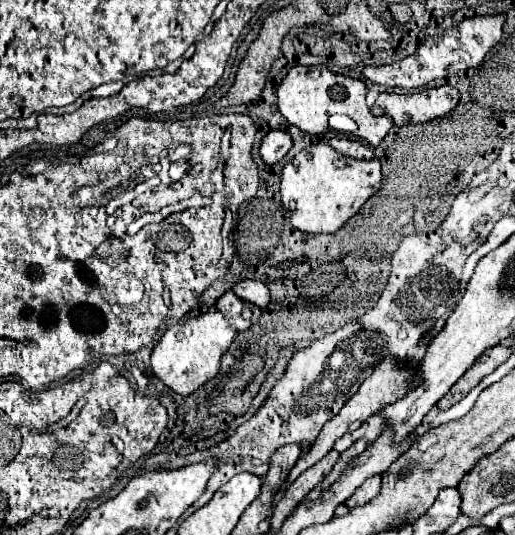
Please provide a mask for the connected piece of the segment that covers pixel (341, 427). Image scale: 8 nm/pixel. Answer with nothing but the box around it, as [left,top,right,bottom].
[281,358,411,490]

